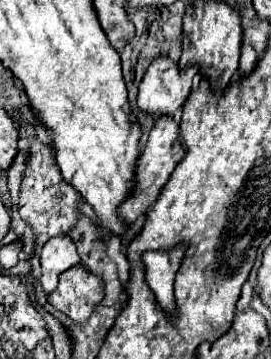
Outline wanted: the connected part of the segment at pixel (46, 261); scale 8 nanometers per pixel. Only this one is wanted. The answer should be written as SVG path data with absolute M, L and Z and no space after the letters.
M57 235L49 239L49 243L43 245L39 257L41 257L41 269L43 269L43 275L39 281L47 295L57 289L57 277L69 267L79 263L75 243L71 241L69 235L63 235L63 237Z

